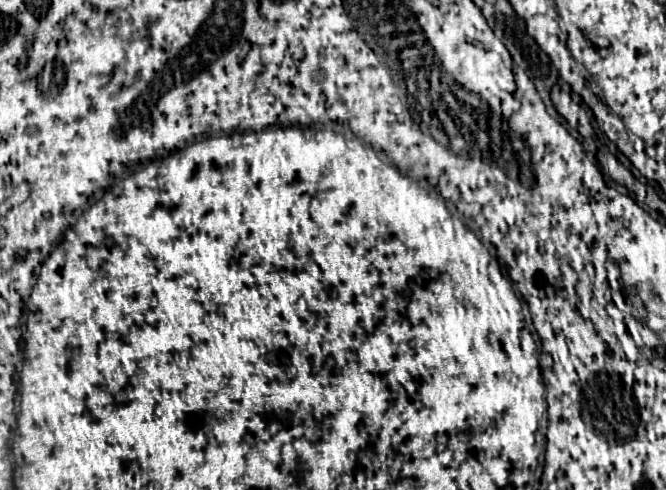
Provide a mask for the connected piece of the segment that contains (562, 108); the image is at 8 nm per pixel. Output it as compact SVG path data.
M554 84L550 90L550 98L557 112L567 120L571 128L576 129L580 106L572 102L570 94L562 92L560 86Z

